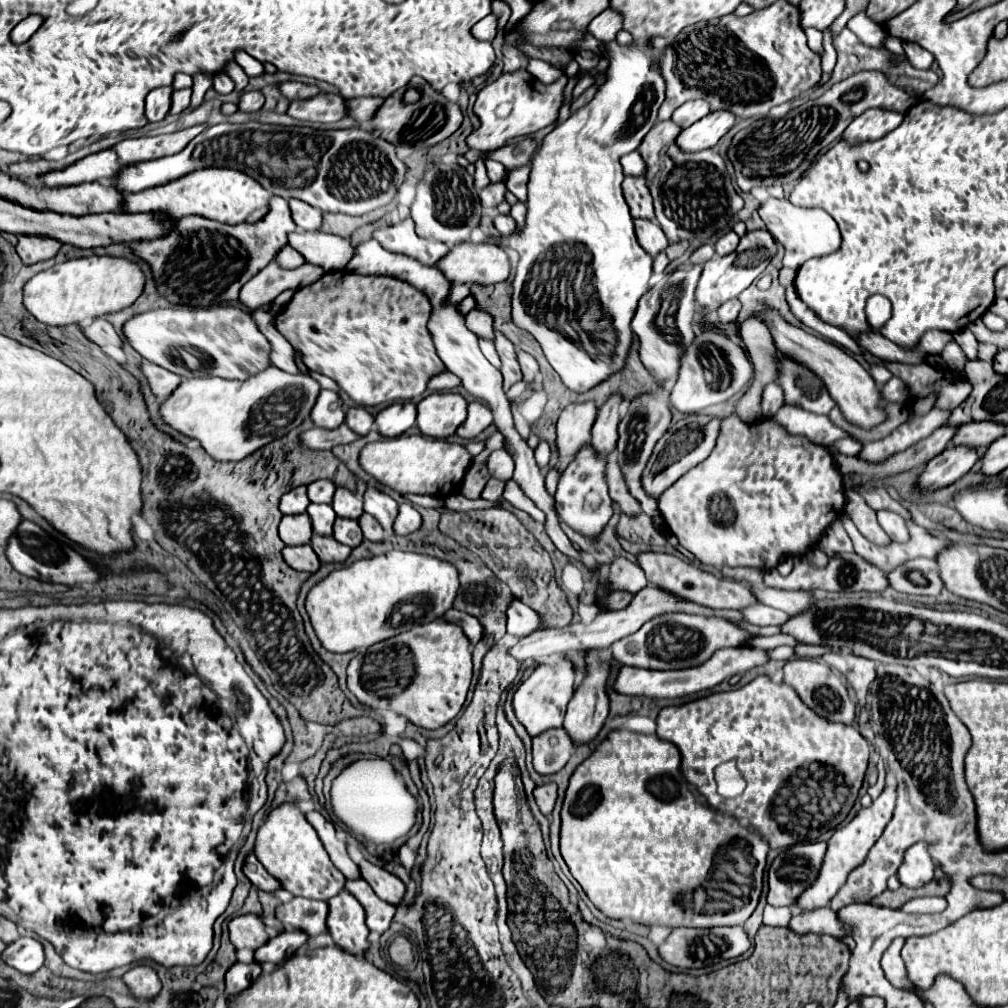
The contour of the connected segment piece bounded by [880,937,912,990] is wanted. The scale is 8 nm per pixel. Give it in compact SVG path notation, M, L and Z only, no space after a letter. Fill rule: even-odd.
M901 937L895 938L890 946L885 950L882 955L880 964L886 974L886 978L890 980L890 984L898 990L910 990L912 984L908 980L908 972L906 972L906 966L904 966L904 960L902 960L901 949L904 945L905 939ZM886 958L888 958L888 964L886 964Z

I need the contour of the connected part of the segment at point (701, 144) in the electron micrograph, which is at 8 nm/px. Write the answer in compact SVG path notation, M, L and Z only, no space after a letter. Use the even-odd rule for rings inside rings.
M710 112L706 118L682 130L676 142L686 152L712 148L734 126L734 122L736 122L736 116L732 112Z

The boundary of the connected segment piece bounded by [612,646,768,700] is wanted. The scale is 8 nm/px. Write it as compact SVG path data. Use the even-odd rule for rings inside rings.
M722 648L718 652L714 652L714 656L710 660L706 660L706 664L694 666L694 668L686 668L686 670L646 670L646 668L638 668L638 666L622 666L618 670L618 676L612 684L614 692L624 694L624 696L646 696L646 698L684 698L696 692L704 692L710 690L714 686L718 686L724 678L730 678L734 674L746 672L752 666L764 664L768 662L768 654L766 650L758 650L758 648Z

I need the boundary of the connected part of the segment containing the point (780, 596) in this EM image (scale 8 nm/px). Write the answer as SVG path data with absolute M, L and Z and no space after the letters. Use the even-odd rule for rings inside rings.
M750 586L750 592L760 604L772 606L790 616L796 616L798 612L806 612L806 608L810 608L810 604L814 602L810 592L790 592L790 590L778 590L778 588L766 588L766 586L764 588Z

